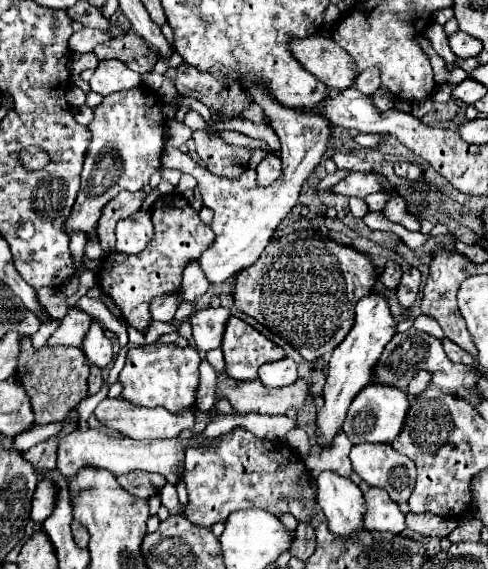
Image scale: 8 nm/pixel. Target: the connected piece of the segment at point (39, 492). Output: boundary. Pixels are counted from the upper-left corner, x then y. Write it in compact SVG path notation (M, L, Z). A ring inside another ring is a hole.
M38 482L32 500L32 512L30 512L34 522L44 522L52 514L54 498L56 498L54 486L50 486L50 482Z

